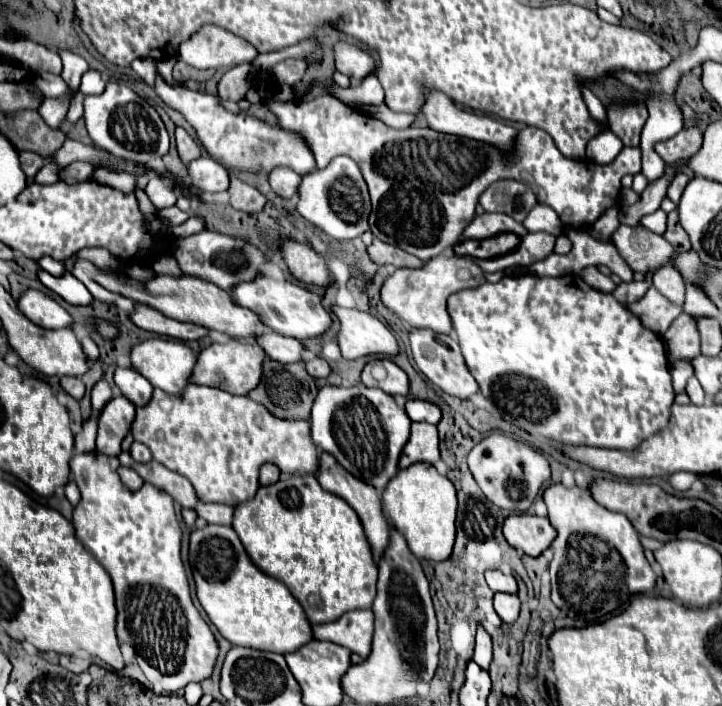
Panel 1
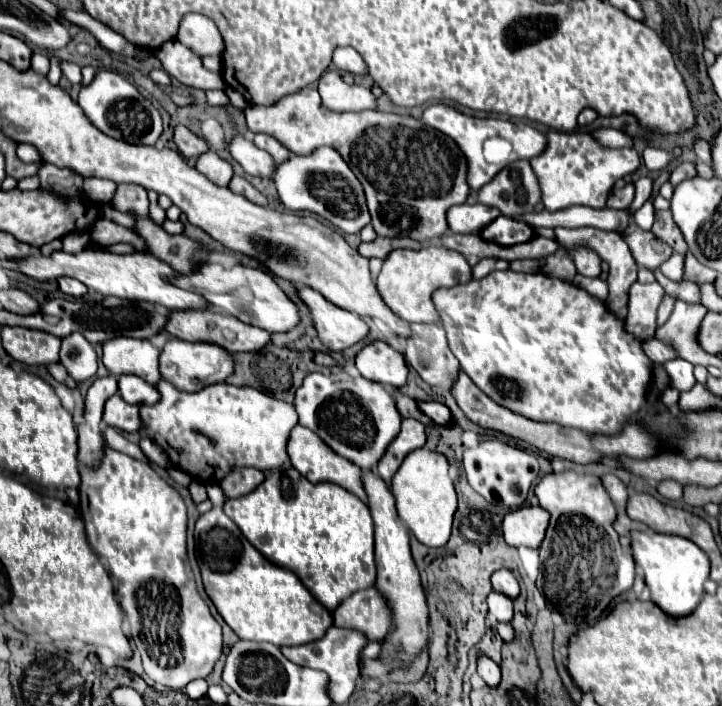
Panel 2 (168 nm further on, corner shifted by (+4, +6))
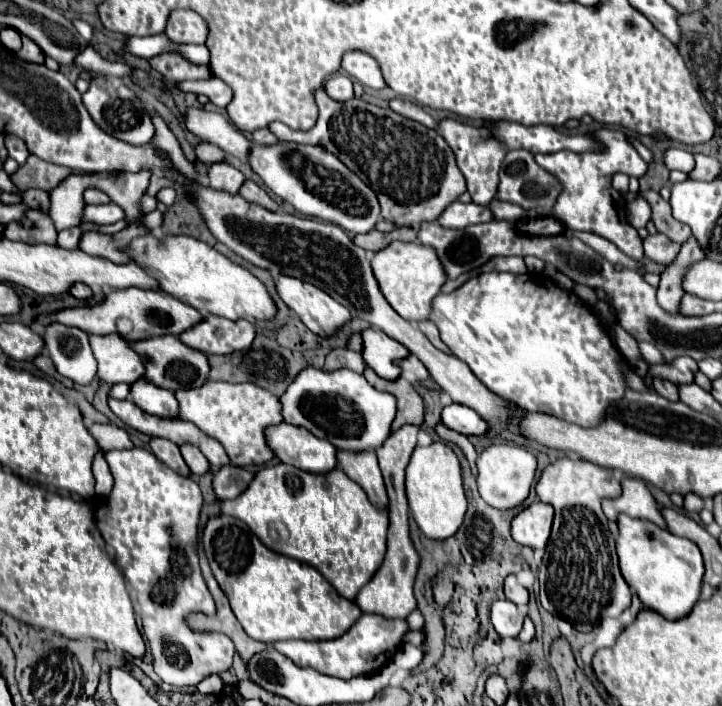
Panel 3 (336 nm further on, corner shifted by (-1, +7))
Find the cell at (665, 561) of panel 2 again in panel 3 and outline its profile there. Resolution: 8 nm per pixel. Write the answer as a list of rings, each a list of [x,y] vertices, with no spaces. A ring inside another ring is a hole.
[[[627,514],[617,516],[617,526],[619,568],[629,588],[639,596],[645,608],[655,610],[669,620],[679,620],[687,616],[687,612],[691,612],[701,594],[703,558],[699,548],[691,540],[679,538],[649,520],[631,518]]]

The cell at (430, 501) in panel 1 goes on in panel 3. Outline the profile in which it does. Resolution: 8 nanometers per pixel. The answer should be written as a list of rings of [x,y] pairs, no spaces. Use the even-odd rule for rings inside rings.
[[[443,442],[431,446],[417,446],[407,466],[407,500],[415,522],[429,538],[449,538],[463,524],[467,512],[467,498],[463,492],[461,466],[457,454]]]

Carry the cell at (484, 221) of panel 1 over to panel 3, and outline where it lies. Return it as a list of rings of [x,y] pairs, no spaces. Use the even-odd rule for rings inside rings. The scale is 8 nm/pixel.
[[[451,202],[443,214],[437,218],[437,222],[443,228],[465,228],[469,224],[481,224],[481,222],[489,222],[493,220],[491,210],[487,210],[487,206],[479,206],[475,202],[463,204],[463,202]]]

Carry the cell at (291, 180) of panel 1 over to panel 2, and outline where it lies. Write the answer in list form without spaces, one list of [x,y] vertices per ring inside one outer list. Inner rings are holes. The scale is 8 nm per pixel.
[[[236,137],[236,139],[232,139],[228,149],[248,175],[258,175],[258,177],[274,175],[274,169],[276,169],[274,157],[268,155],[266,151],[258,149],[252,141],[248,141],[244,137]]]

